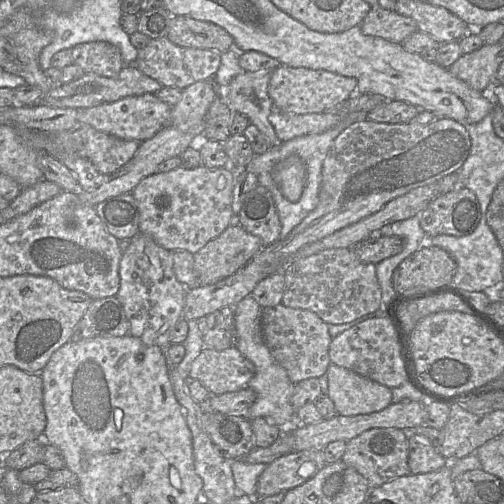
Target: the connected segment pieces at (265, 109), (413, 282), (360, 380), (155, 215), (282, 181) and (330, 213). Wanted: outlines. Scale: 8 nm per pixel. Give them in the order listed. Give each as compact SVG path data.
M267 71L238 75L225 88L225 95L233 112L246 116L250 124L256 126L275 146L281 142L269 121L269 116L275 109L268 94L270 75Z
M424 244L394 270L396 297L402 300L450 285L456 270L457 264L447 251Z
M330 364L327 396L342 416L370 414L392 403L392 389L354 371Z
M201 165L185 169L180 166L169 172L154 173L142 179L131 192L139 210L139 232L169 251L186 250L195 254L233 223L233 187L234 170L230 167L207 168Z
M289 156L276 164L273 178L283 196L297 202L307 181L306 165L298 156Z
M438 117L429 124L388 124L358 121L347 127L335 139L323 163L318 206L309 213L285 238L272 245L263 246L240 269L225 279L211 285L187 290L181 319L197 320L222 308L234 308L243 298L250 296L259 281L275 272L282 271L285 262L302 247L325 238L351 224L378 212L391 200L409 191L441 180L457 172L469 155L471 140L465 125Z

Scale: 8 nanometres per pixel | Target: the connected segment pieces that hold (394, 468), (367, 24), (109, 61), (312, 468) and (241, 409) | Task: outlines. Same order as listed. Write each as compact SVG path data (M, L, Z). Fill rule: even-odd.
M373 428L347 441L341 461L355 468L369 483L370 489L410 474L408 465L409 434L399 428Z
M381 7L371 8L361 22L360 28L364 35L379 37L397 44L403 43L417 31L414 20Z
M105 41L77 44L71 48L71 54L73 64L79 66L85 74L96 74L113 78L119 74L124 66L119 48Z
M309 449L282 455L268 464L259 476L256 496L252 498L259 502L262 497L287 492L313 478L325 465L327 464L322 450Z
M249 389L237 392L227 392L221 395L210 395L209 398L201 403L203 412L220 412L227 415L246 416L246 412L255 402L256 393Z

